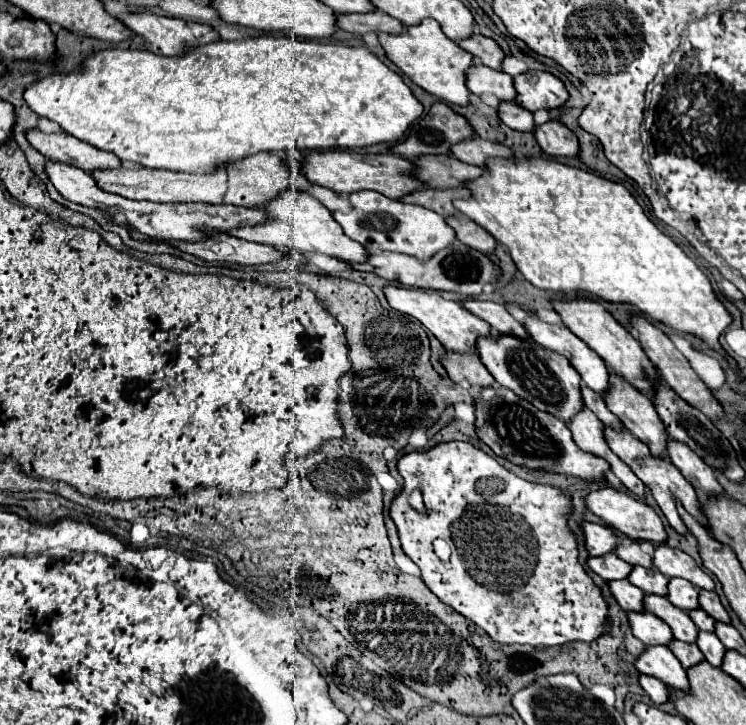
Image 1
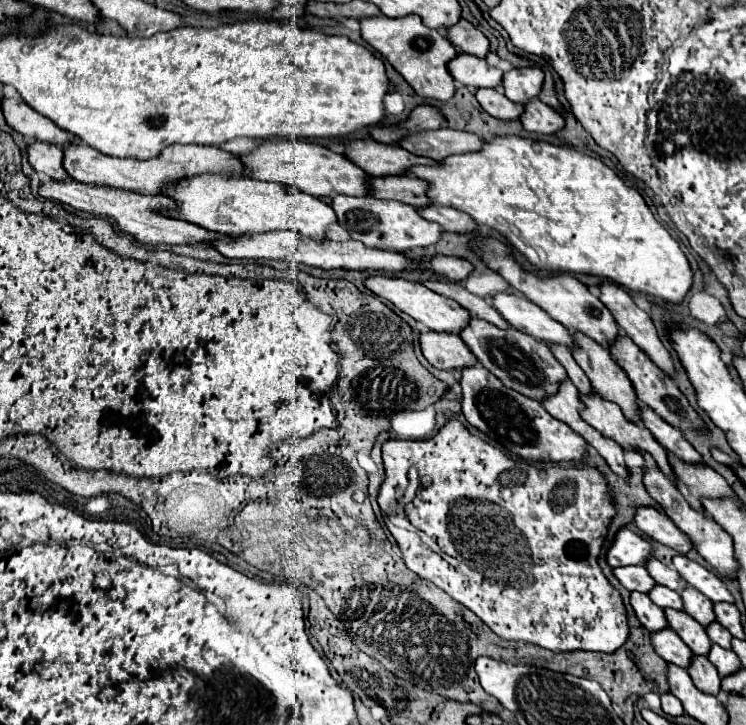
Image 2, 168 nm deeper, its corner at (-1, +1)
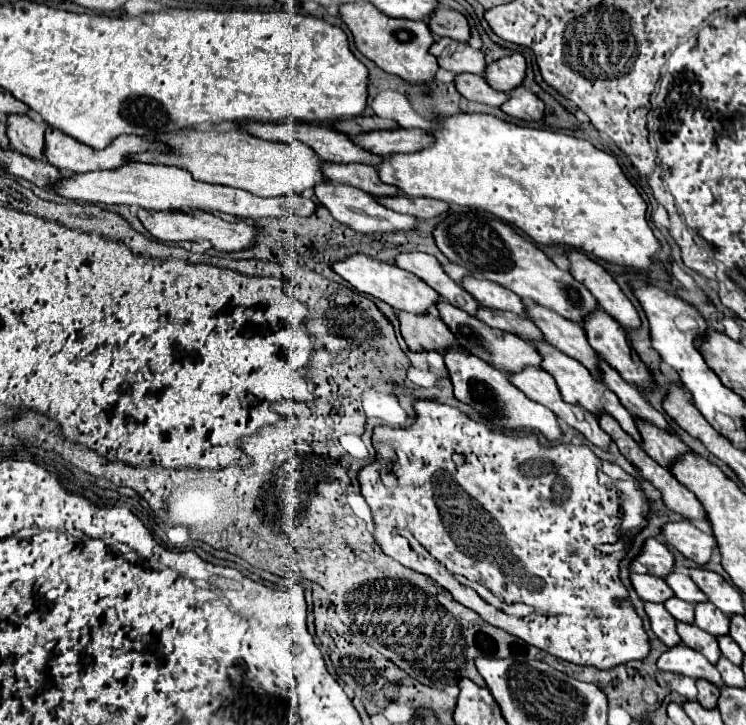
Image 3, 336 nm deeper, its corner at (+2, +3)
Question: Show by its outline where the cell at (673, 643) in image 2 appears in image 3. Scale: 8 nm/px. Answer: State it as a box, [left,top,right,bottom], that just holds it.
[658,644,724,688]

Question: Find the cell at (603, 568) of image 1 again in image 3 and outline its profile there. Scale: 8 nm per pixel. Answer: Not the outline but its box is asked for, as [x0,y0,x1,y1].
[632,574,674,604]

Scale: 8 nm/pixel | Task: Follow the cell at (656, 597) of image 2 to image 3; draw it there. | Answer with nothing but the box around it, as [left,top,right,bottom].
[664,598,694,624]

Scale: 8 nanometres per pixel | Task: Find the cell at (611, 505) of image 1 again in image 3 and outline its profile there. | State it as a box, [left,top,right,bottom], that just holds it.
[664,522,716,566]

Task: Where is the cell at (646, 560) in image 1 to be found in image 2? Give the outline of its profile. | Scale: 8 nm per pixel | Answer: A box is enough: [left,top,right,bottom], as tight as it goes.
[643,558,687,590]

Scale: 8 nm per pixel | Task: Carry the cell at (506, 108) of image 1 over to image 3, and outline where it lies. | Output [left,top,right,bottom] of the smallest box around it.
[454,74,506,106]

